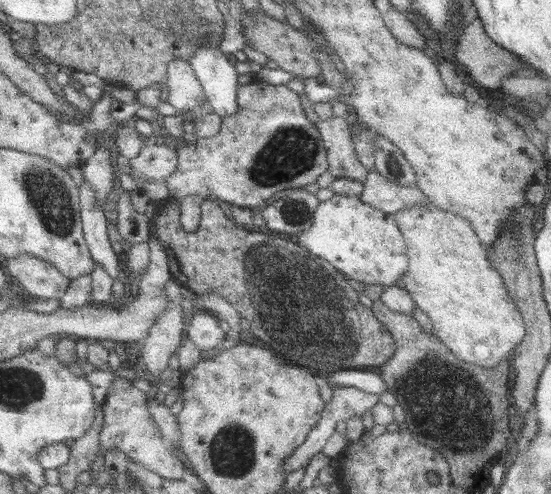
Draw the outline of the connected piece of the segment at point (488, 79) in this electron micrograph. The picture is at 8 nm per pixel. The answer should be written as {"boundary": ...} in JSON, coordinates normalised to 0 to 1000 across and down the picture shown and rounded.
{"boundary":[[[862,36],[855,47],[844,47],[828,75],[826,126],[838,148],[848,154],[857,170],[868,176],[900,180],[909,176],[913,162],[927,162],[927,150],[942,138],[955,134],[946,115],[917,99],[913,91],[900,89],[882,67],[878,45]]]}

